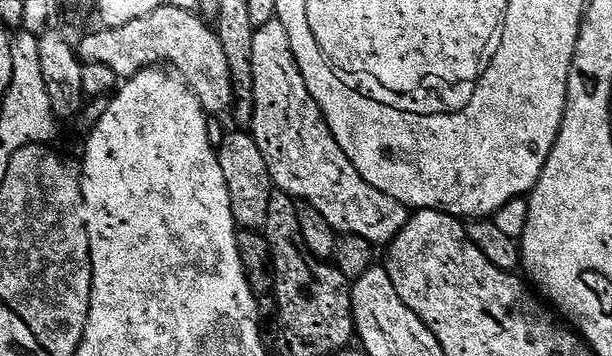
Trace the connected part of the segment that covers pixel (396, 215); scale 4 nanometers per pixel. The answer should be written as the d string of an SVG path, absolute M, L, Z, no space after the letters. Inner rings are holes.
M274 18L254 31L251 42L251 70L253 71L251 135L267 162L272 187L298 201L310 204L319 214L323 214L323 218L333 227L334 232L345 236L358 236L375 246L388 245L389 241L399 234L399 230L403 230L411 215L410 209L390 196L375 191L367 182L363 182L359 170L351 166L347 154L343 154L339 142L335 142L315 98L311 98L307 82L303 82L303 74L291 50L291 41L283 31L283 22Z

